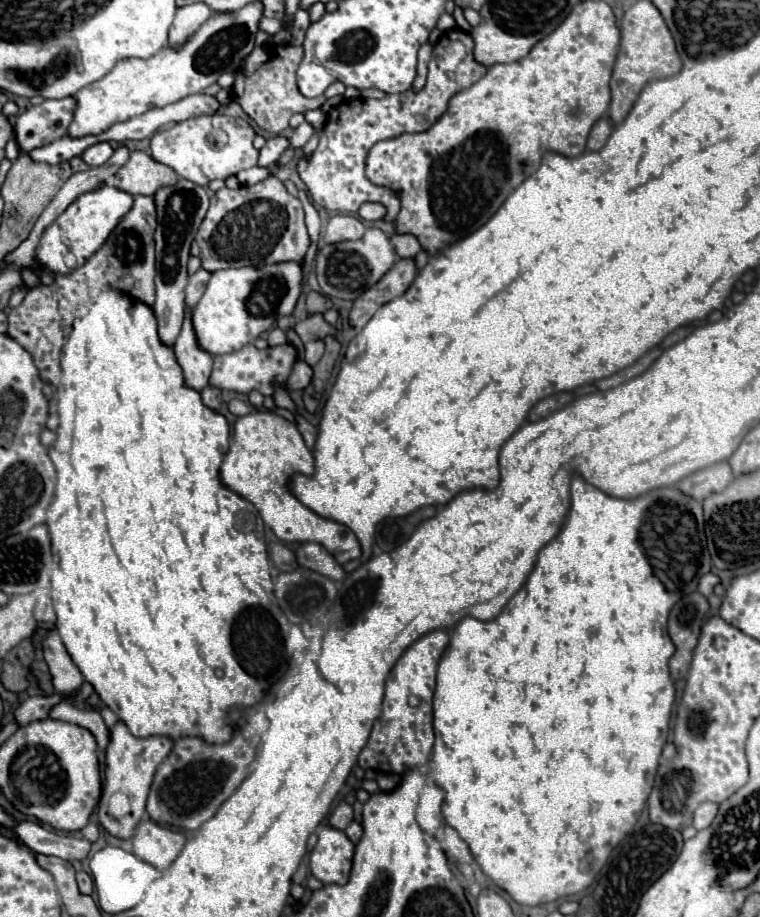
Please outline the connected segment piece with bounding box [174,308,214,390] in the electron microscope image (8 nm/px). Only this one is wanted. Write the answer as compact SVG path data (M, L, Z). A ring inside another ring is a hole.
M186 308L186 312L184 312L184 324L182 324L180 336L176 338L174 354L178 358L178 364L184 370L186 386L202 390L208 384L214 358L210 352L204 352L198 344L198 338L196 338L194 326L192 326L190 308Z

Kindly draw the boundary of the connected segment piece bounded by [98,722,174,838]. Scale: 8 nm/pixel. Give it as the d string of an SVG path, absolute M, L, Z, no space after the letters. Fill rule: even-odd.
M118 722L112 732L110 732L110 744L106 748L106 784L104 784L104 794L100 800L100 808L98 808L98 822L116 838L132 838L136 826L140 824L140 820L144 818L144 808L146 808L146 798L148 798L148 790L154 778L156 768L162 764L162 760L168 756L168 752L172 750L174 742L168 736L148 736L148 738L138 738L132 736L126 728L124 722ZM114 792L124 792L130 798L130 814L122 816L122 818L114 818L108 814L108 798Z

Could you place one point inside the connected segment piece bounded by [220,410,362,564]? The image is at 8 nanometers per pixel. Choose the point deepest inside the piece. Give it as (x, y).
(266, 450)

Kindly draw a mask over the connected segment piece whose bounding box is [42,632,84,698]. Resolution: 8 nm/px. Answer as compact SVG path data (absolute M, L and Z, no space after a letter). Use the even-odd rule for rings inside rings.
M48 632L42 644L42 650L44 650L44 660L48 662L48 668L52 674L52 684L56 694L60 694L62 698L74 696L74 692L82 686L84 678L76 668L76 664L72 662L72 658L68 656L60 634Z

